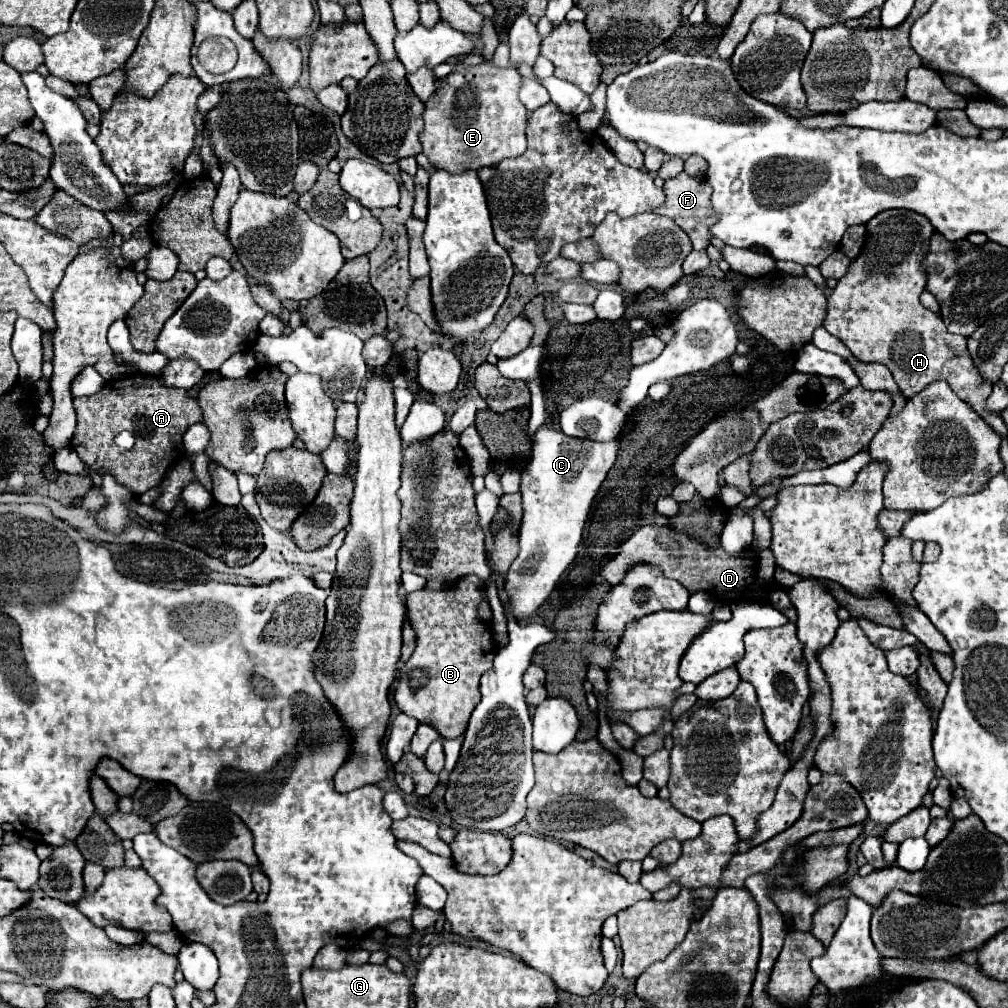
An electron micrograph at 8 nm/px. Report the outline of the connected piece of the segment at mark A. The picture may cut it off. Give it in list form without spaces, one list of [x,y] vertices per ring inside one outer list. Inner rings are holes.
[[[140,372],[108,380],[104,388],[92,396],[74,398],[74,410],[78,426],[72,436],[72,448],[80,460],[98,474],[114,474],[118,482],[138,496],[158,486],[164,474],[186,456],[182,436],[192,424],[202,422],[198,402],[188,396],[184,388],[166,386],[158,376]],[[122,430],[134,434],[136,444],[132,450],[122,450],[114,444],[114,436]]]

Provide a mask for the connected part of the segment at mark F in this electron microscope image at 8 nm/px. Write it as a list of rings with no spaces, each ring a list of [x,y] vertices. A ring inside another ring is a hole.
[[[682,172],[676,178],[666,180],[664,192],[666,192],[666,204],[658,212],[662,216],[670,216],[680,228],[686,230],[686,234],[692,240],[694,250],[704,250],[710,244],[710,238],[712,238],[708,228],[716,222],[714,212],[712,212],[712,204],[710,204],[712,188],[708,186],[708,182],[704,178],[692,178],[686,172]]]

